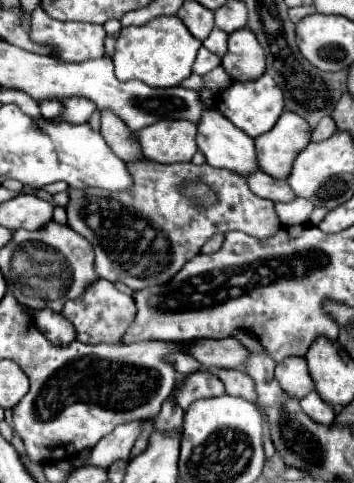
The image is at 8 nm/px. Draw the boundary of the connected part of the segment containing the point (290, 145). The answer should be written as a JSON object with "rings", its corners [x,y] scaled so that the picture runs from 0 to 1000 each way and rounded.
{"rings":[[[828,230],[794,234],[794,251],[782,251],[760,275],[720,288],[737,354],[777,371],[811,371],[839,317],[850,317],[873,292],[879,263],[867,251]]]}

